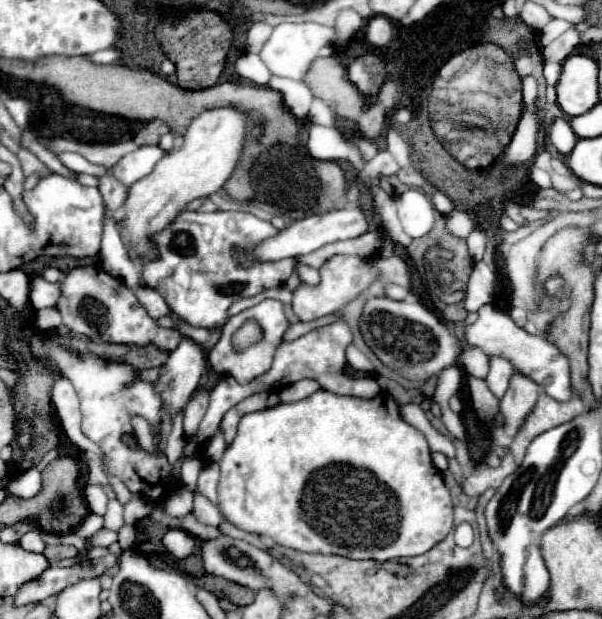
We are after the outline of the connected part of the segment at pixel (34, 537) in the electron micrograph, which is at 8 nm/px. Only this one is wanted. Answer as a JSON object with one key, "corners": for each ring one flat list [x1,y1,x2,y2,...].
{"corners":[[30,530,30,532,22,534,18,544,20,544,24,550,28,550,28,552,44,552,44,542,42,542,38,530]]}

